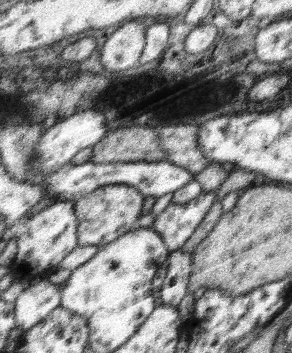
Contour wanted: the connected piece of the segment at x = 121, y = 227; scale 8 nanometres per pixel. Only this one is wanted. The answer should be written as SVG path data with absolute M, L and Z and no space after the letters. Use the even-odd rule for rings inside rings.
M109 185L80 198L74 204L80 227L80 245L105 246L137 227L145 206L145 197L133 186Z

